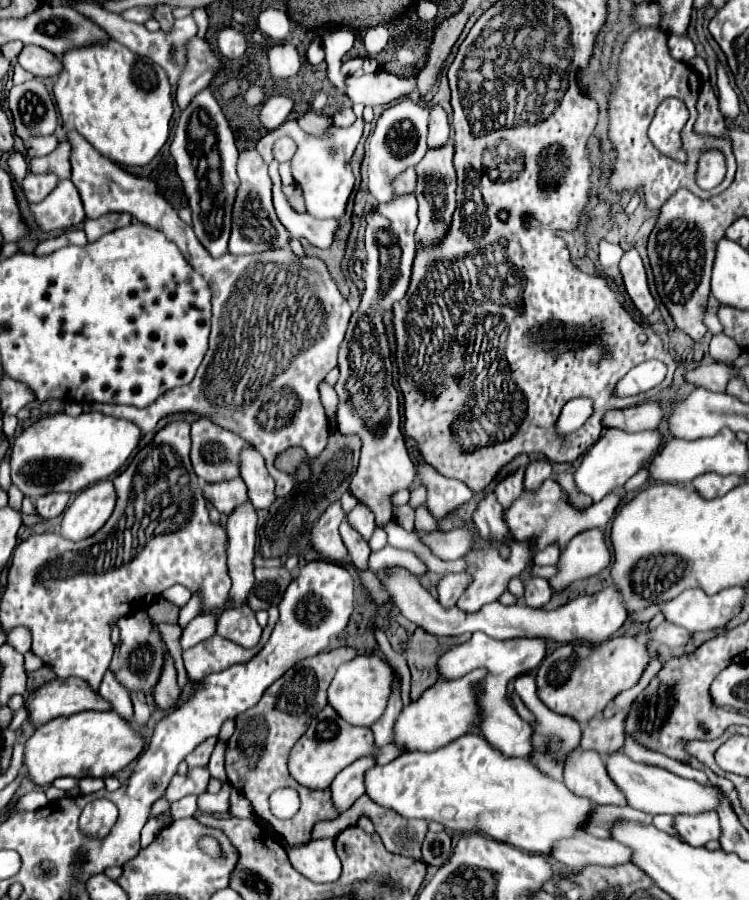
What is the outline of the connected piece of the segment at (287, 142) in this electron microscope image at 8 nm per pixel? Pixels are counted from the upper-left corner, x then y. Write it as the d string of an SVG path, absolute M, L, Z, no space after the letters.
M279 138L279 140L275 142L275 146L273 146L273 156L275 156L275 160L287 162L287 160L291 160L293 154L295 154L295 144L293 144L291 138Z

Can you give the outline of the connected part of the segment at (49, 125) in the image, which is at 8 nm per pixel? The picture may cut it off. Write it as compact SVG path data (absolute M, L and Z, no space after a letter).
M35 78L11 88L9 108L13 112L15 134L21 140L33 136L49 136L57 128L55 102L45 84Z

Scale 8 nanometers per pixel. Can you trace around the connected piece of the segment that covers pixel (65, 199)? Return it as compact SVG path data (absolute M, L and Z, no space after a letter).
M61 180L43 202L29 204L29 210L41 232L69 230L85 222L83 202L71 180Z

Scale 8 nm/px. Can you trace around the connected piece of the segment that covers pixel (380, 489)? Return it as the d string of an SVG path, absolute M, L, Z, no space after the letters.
M405 194L405 196L395 196L391 204L381 204L373 212L365 214L367 228L365 228L365 250L367 250L367 260L365 260L365 292L361 298L361 304L357 312L353 312L349 330L345 334L345 340L339 350L339 380L335 384L337 396L339 396L339 408L337 408L337 430L343 432L345 436L359 436L363 446L361 446L361 460L357 466L357 472L351 480L349 492L363 504L367 504L377 518L377 526L385 528L389 522L393 522L393 502L391 494L403 488L411 488L415 480L415 464L411 462L403 434L399 430L399 400L397 400L397 390L393 386L393 376L391 376L391 360L389 360L389 342L385 336L385 328L381 322L381 314L391 308L395 300L401 300L407 292L409 286L409 276L411 276L411 264L415 258L415 230L417 230L417 200L415 194Z

